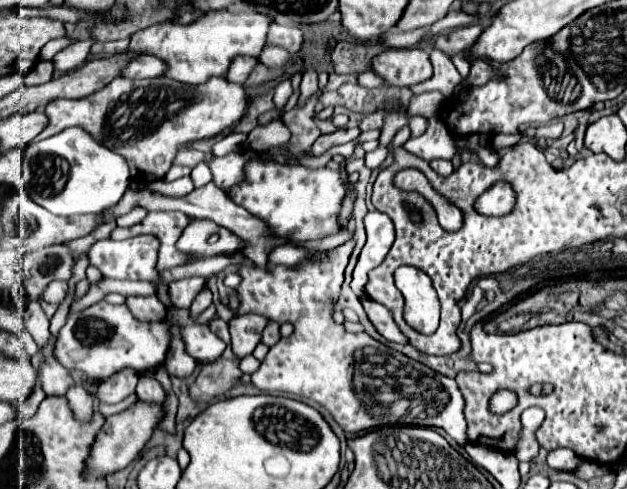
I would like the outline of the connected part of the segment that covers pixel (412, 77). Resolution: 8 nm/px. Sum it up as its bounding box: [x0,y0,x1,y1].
[372,48,432,86]

